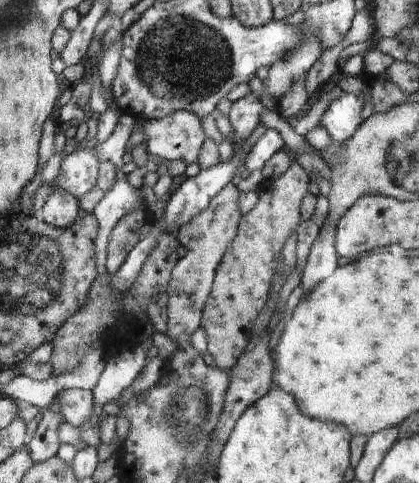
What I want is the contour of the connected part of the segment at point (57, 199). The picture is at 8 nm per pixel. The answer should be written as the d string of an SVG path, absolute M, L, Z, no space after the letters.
M58 188L47 197L39 214L41 219L48 224L62 229L79 218L80 208L78 199L70 192Z

